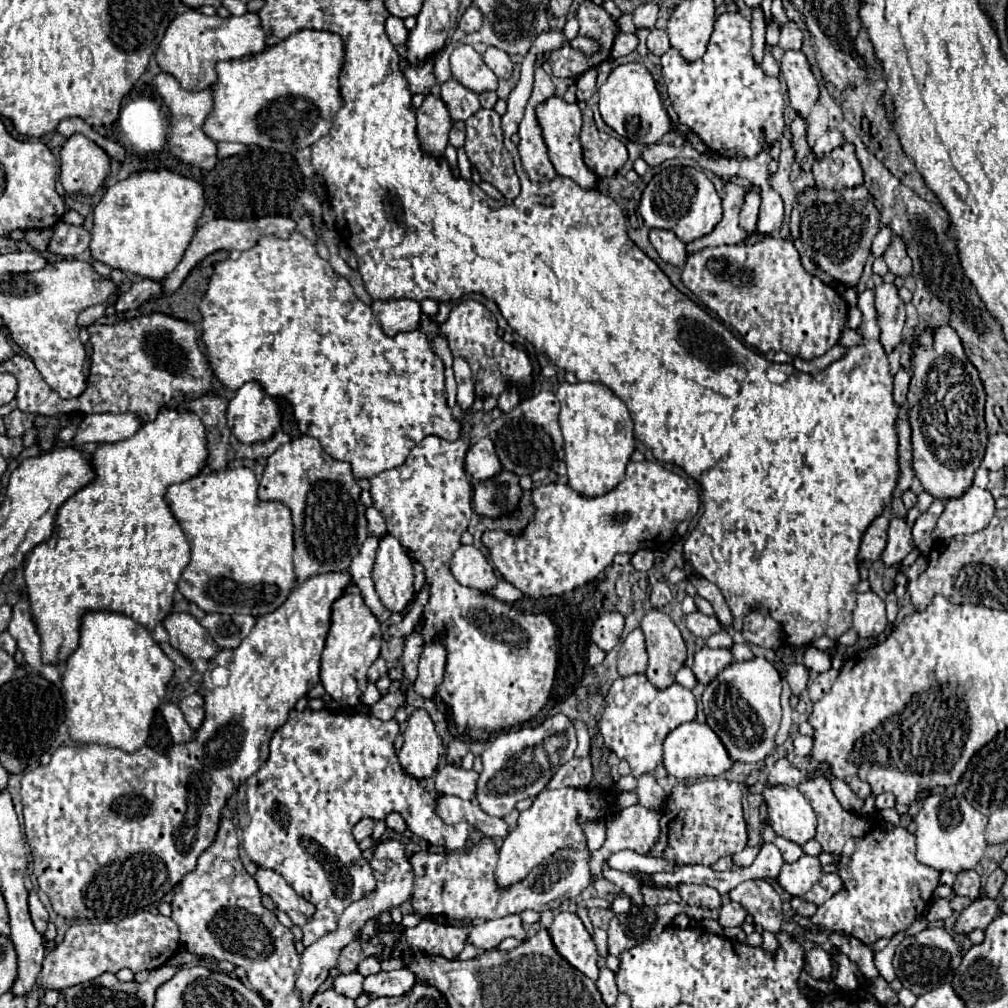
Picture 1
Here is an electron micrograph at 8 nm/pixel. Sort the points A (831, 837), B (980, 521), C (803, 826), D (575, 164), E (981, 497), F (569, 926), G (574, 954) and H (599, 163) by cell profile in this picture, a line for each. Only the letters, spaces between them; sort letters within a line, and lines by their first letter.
A
B E
C
D
F G
H

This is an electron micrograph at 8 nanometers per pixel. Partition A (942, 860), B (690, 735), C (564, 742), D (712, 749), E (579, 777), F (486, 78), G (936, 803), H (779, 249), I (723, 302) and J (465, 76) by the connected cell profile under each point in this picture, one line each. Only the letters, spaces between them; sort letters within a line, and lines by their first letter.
A G
B D
C
E
F J
H I

